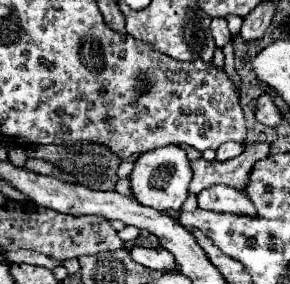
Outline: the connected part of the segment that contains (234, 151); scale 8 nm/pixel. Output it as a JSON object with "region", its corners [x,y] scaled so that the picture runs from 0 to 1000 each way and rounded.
{"region":[[[786,500],[786,507],[772,507],[766,521],[752,521],[752,528],[745,528],[745,563],[752,563],[752,570],[800,563],[800,556],[828,549],[828,535],[834,535],[834,528],[841,528],[841,514],[807,507],[807,500]]]}

